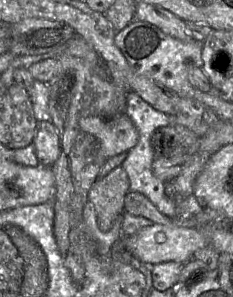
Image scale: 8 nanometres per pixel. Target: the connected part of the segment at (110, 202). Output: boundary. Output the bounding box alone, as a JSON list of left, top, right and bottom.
[88,166,130,231]

